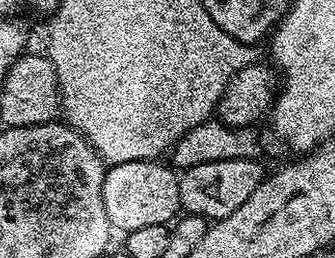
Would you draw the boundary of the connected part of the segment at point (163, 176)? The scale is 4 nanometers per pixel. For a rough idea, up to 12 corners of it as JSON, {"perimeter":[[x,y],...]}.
{"perimeter":[[160,160],[104,173],[106,218],[120,234],[171,225],[180,177]]}

